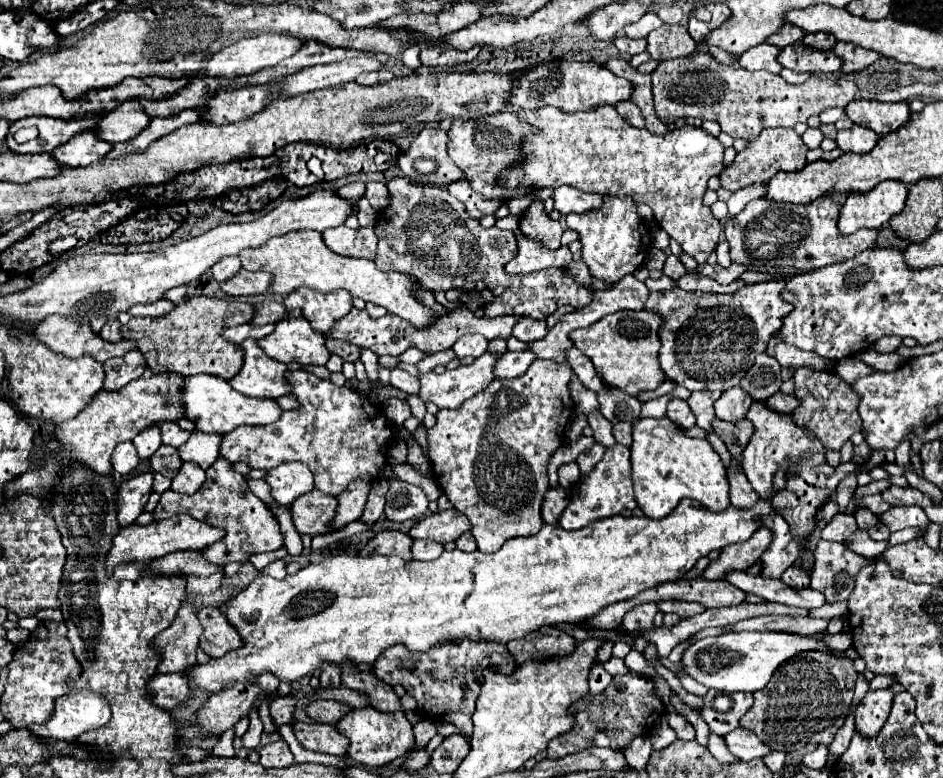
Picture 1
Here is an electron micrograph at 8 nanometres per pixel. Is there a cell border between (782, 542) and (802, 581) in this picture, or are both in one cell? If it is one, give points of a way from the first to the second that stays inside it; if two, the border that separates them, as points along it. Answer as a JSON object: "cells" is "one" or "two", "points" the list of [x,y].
{"cells":"two","points":[[781,580],[783,573],[787,569],[789,569],[789,567],[792,567],[794,564],[799,563]]}

